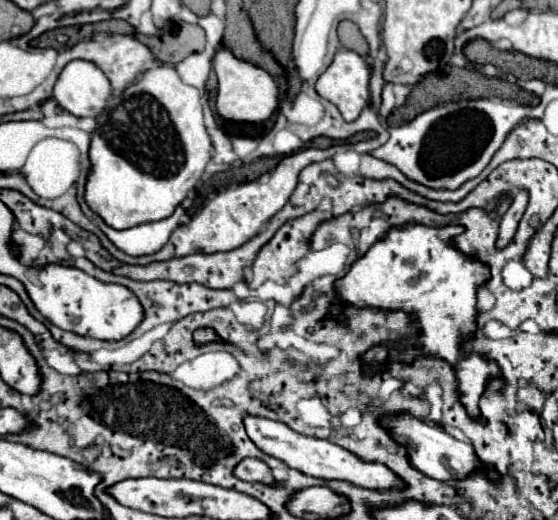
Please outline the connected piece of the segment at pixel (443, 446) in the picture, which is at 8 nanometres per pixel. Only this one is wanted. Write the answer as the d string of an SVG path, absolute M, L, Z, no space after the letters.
M409 414L395 416L395 418L383 418L383 426L389 428L393 432L393 438L407 448L409 462L417 470L427 474L429 478L435 478L435 480L463 480L463 478L481 470L481 472L485 472L487 480L491 480L491 482L499 480L497 470L489 468L485 462L481 462L471 444L449 436L445 430L441 430L437 426L427 426L423 420L417 420Z

